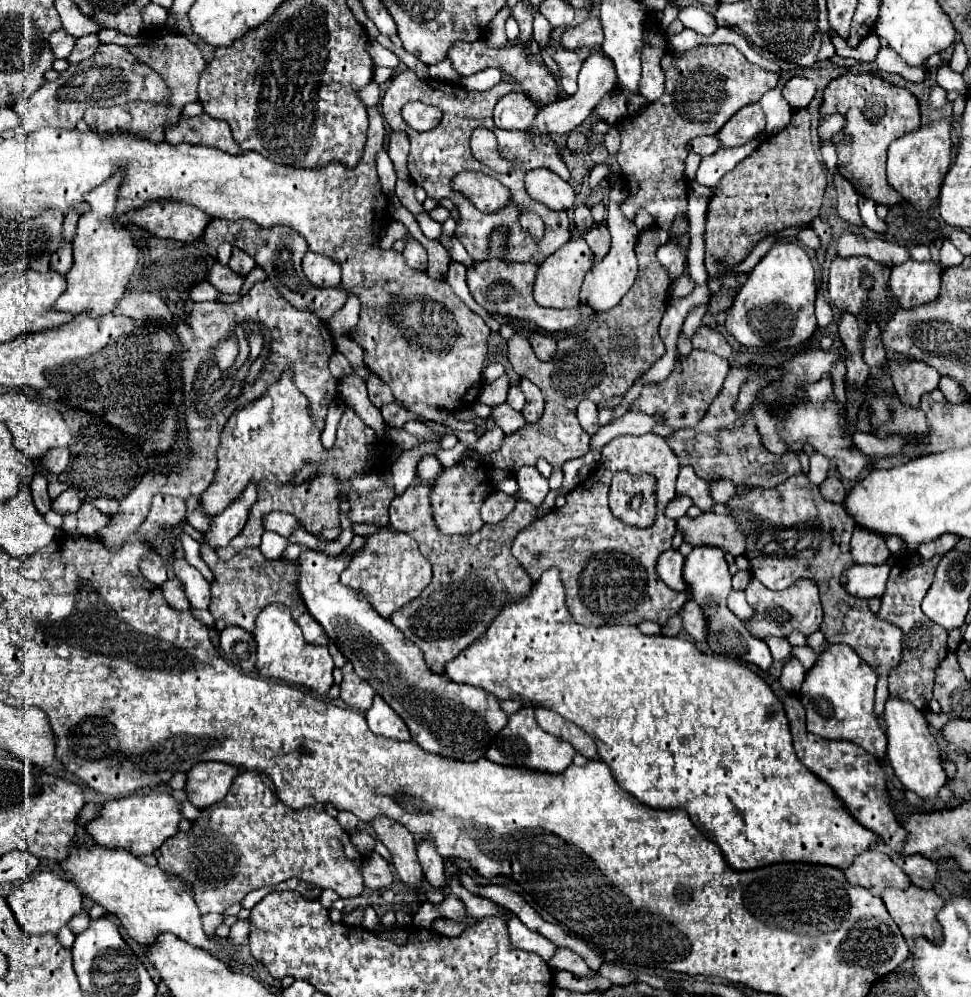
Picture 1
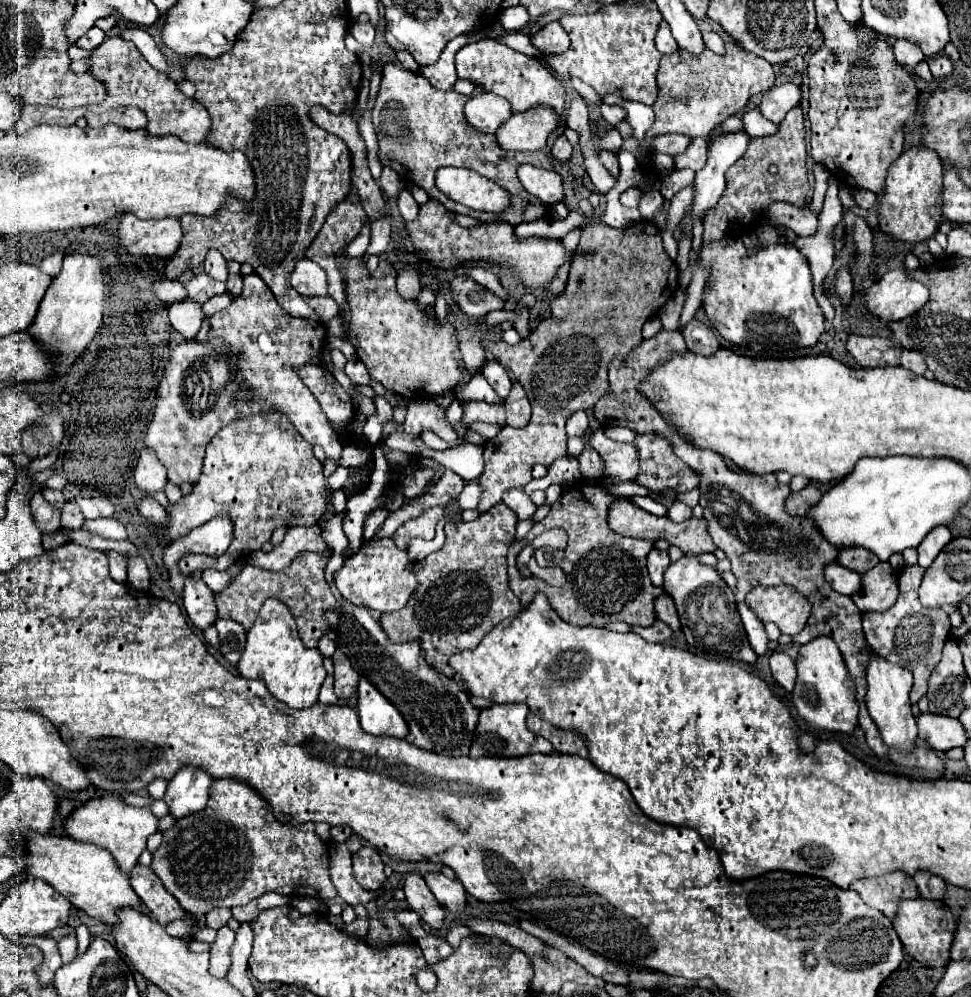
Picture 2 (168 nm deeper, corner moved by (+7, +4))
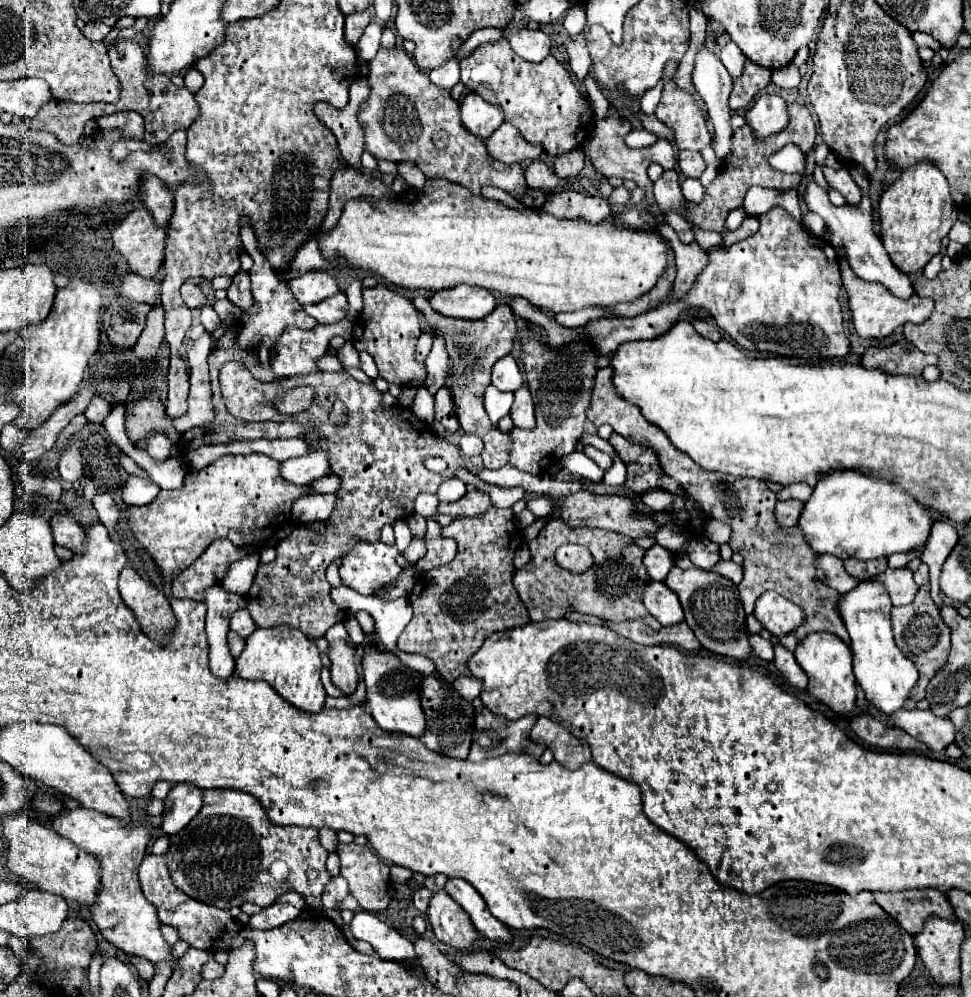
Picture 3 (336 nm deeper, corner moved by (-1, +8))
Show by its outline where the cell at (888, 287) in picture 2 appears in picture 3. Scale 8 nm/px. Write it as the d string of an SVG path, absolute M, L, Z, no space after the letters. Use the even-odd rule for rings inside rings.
M840 261L840 271L842 271L844 289L848 293L848 307L850 307L850 313L852 313L854 329L862 339L884 339L884 337L892 335L896 327L900 327L908 321L910 323L924 323L930 317L932 309L934 309L932 299L914 295L908 301L902 301L898 297L892 297L892 293L884 285L862 281L860 277L854 275L848 261Z

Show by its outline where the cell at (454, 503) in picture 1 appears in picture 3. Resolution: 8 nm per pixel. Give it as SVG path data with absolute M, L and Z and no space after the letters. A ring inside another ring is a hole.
M412 539L410 547L408 547L402 555L404 555L404 559L406 559L408 563L414 565L418 559L424 557L424 553L426 553L426 543L424 543L424 539Z

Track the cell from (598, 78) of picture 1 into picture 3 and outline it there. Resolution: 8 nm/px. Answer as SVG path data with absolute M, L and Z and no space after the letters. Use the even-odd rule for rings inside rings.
M502 123L496 133L486 139L486 151L494 161L500 163L524 163L542 155L542 147L532 145L520 137L518 129L510 123Z

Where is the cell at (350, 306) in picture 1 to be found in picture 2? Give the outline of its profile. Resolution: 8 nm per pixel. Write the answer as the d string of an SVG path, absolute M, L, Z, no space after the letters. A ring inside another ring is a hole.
M352 195L352 201L342 201L342 203L328 215L328 219L324 221L320 233L316 235L316 239L312 241L312 245L310 245L308 251L306 251L306 257L312 259L312 261L316 261L316 263L326 271L326 275L328 275L328 295L338 303L340 309L344 309L346 293L344 293L342 277L340 277L340 273L338 273L338 269L336 269L334 255L344 247L346 241L352 241L352 239L358 235L358 231L360 231L360 227L362 227L364 221L366 221L366 213L364 213L364 209L362 209L362 205L360 205L360 197L358 197L358 195Z

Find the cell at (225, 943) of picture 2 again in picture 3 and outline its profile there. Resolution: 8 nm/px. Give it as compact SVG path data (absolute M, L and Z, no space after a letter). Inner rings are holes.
M208 961L202 969L202 977L208 979L208 981L214 981L214 979L222 977L222 973L224 973L224 967L220 967L216 961Z

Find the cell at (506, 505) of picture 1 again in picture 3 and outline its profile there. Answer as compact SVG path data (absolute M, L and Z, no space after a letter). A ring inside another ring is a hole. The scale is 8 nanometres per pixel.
M420 493L418 495L418 499L416 499L416 513L418 515L422 515L424 519L434 519L436 523L440 523L442 527L444 525L448 525L450 521L452 521L452 517L448 517L448 515L442 515L442 513L438 513L438 497L436 495L426 495L426 493Z

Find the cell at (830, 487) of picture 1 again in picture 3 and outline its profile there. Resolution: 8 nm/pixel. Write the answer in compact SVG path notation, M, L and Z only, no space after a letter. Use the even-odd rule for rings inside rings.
M782 501L782 503L776 503L776 523L782 525L782 527L794 527L798 523L798 517L802 513L802 507L804 503L802 501Z

